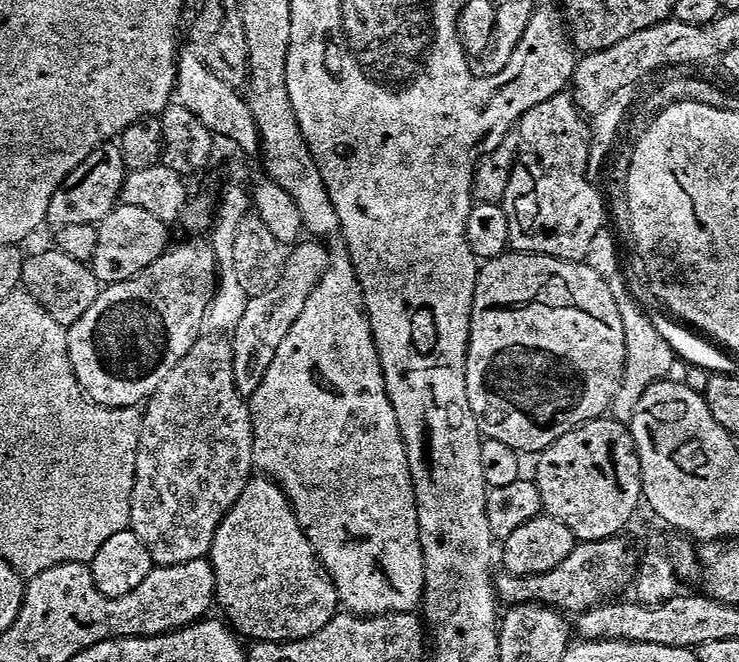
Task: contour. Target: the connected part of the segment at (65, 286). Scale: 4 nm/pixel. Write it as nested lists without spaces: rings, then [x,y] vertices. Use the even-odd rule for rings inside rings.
[[[46,250],[22,264],[22,288],[32,295],[31,303],[62,330],[74,327],[95,306],[102,291],[100,281],[85,261],[50,257]]]

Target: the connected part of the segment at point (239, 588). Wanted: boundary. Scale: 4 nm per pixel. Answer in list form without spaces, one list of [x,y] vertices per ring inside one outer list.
[[[256,479],[260,480],[243,485],[235,506],[228,511],[228,516],[212,543],[210,563],[216,571],[216,599],[219,607],[224,607],[223,615],[227,623],[237,629],[245,628],[246,631],[253,632],[260,640],[269,640],[269,645],[283,646],[323,632],[338,615],[341,602],[334,582],[328,577],[328,571],[306,538],[284,491],[275,481]]]

